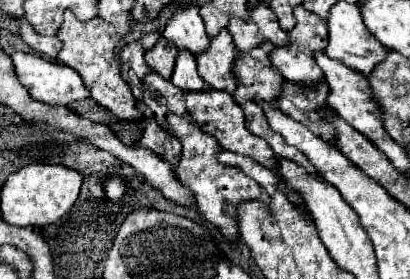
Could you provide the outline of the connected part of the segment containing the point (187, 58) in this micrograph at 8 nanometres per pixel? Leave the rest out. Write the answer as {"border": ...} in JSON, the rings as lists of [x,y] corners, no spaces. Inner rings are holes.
{"border":[[[181,52],[177,54],[175,60],[175,70],[171,76],[171,82],[185,90],[185,92],[199,92],[199,90],[209,90],[209,84],[205,84],[201,80],[201,76],[197,74],[197,66],[195,66],[195,58],[189,52]]]}

